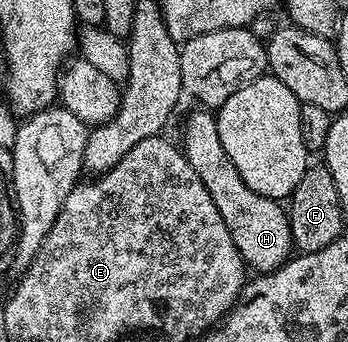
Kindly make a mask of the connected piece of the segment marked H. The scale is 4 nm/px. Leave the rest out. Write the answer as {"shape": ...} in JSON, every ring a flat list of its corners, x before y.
{"shape":[[196,108,196,113,187,117,183,125,183,141,181,148,189,167,197,171,197,179,205,183,205,191,209,191,209,199,217,203,217,211,221,211,221,219,225,219,225,227,229,227,229,235,243,257,244,266,256,274,272,273,279,269,292,256,291,224,287,218,287,209,276,198,257,195,241,175,237,175,237,167,233,167,233,159,225,155,225,147,221,147,221,135,217,135,217,123,206,108]]}

